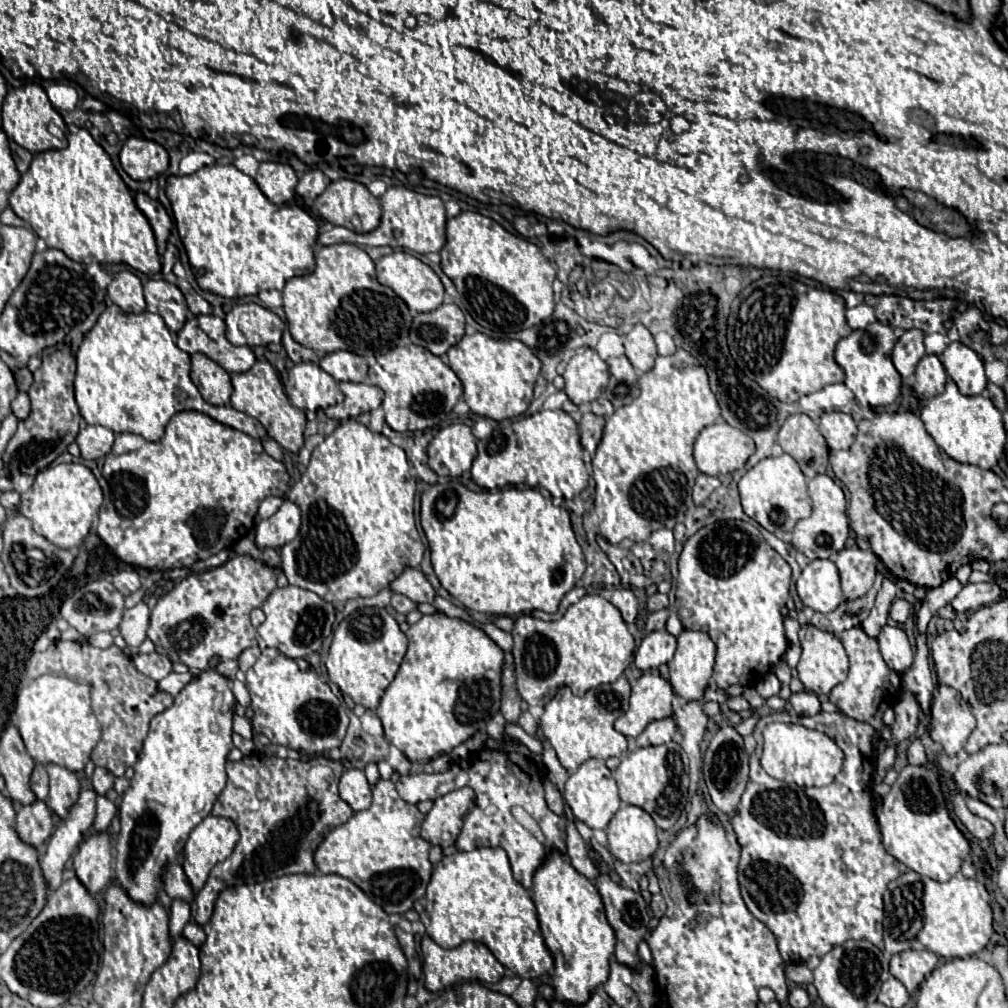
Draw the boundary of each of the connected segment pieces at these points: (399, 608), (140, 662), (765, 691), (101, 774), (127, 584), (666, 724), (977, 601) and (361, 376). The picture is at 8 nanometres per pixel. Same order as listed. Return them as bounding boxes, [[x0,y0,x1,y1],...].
[[392,594,418,614],[134,642,172,680],[756,673,781,700],[92,768,114,794],[112,570,142,596],[636,716,676,746],[950,584,1002,612],[320,350,368,382]]

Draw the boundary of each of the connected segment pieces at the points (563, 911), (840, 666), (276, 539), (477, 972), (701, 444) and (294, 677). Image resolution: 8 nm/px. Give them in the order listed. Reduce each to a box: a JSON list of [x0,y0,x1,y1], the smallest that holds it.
[[532,852,614,1006],[796,624,848,694],[256,500,300,548],[422,938,504,992],[694,422,752,476],[244,648,348,754]]

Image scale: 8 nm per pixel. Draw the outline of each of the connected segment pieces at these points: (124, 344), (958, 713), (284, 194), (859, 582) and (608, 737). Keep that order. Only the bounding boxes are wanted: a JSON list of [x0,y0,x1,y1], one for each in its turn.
[[74,304,266,442],[928,686,976,758],[254,162,298,204],[836,539,878,598],[540,676,630,774]]

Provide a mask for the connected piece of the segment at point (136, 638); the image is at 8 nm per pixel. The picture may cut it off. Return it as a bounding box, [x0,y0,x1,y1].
[118,602,150,646]

